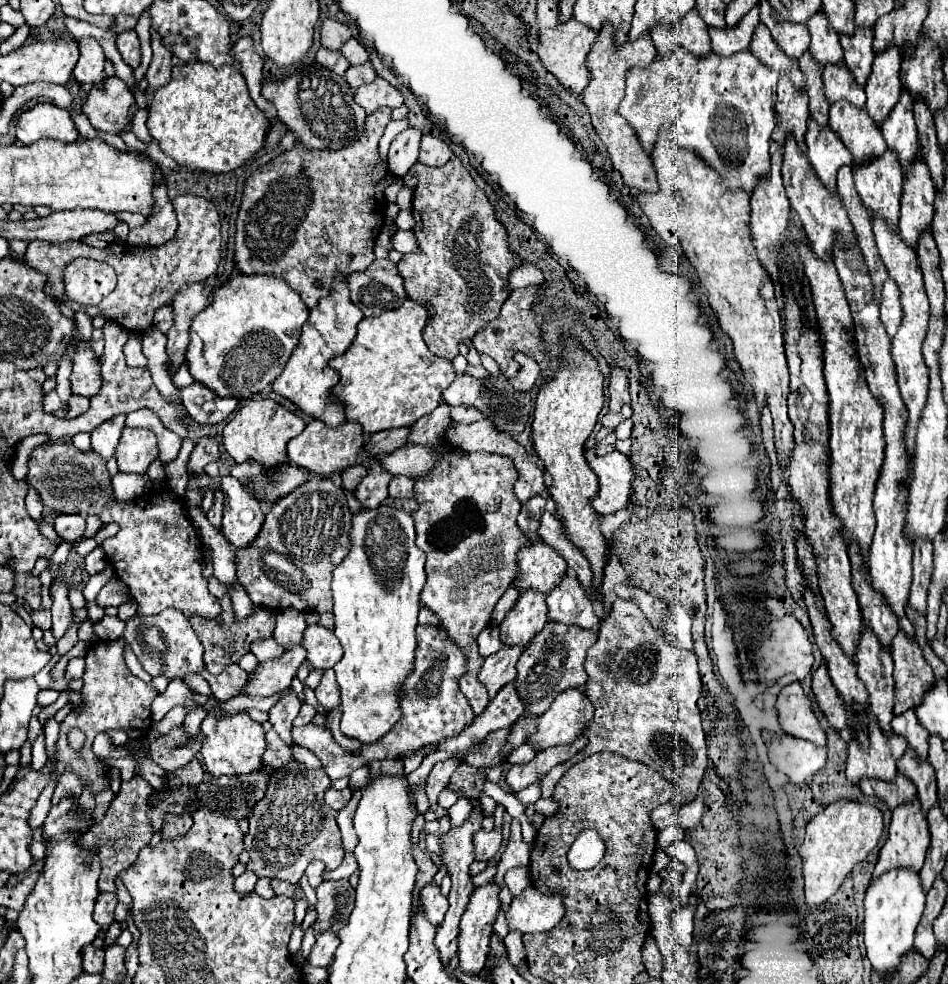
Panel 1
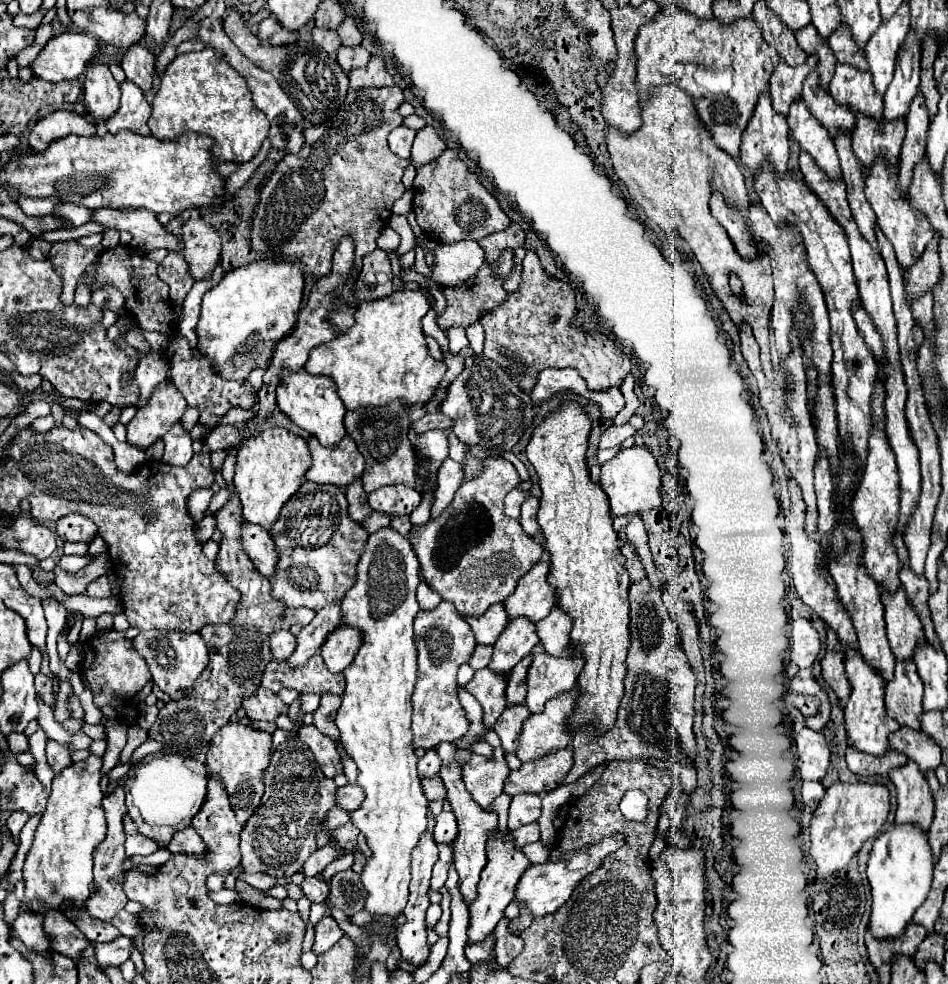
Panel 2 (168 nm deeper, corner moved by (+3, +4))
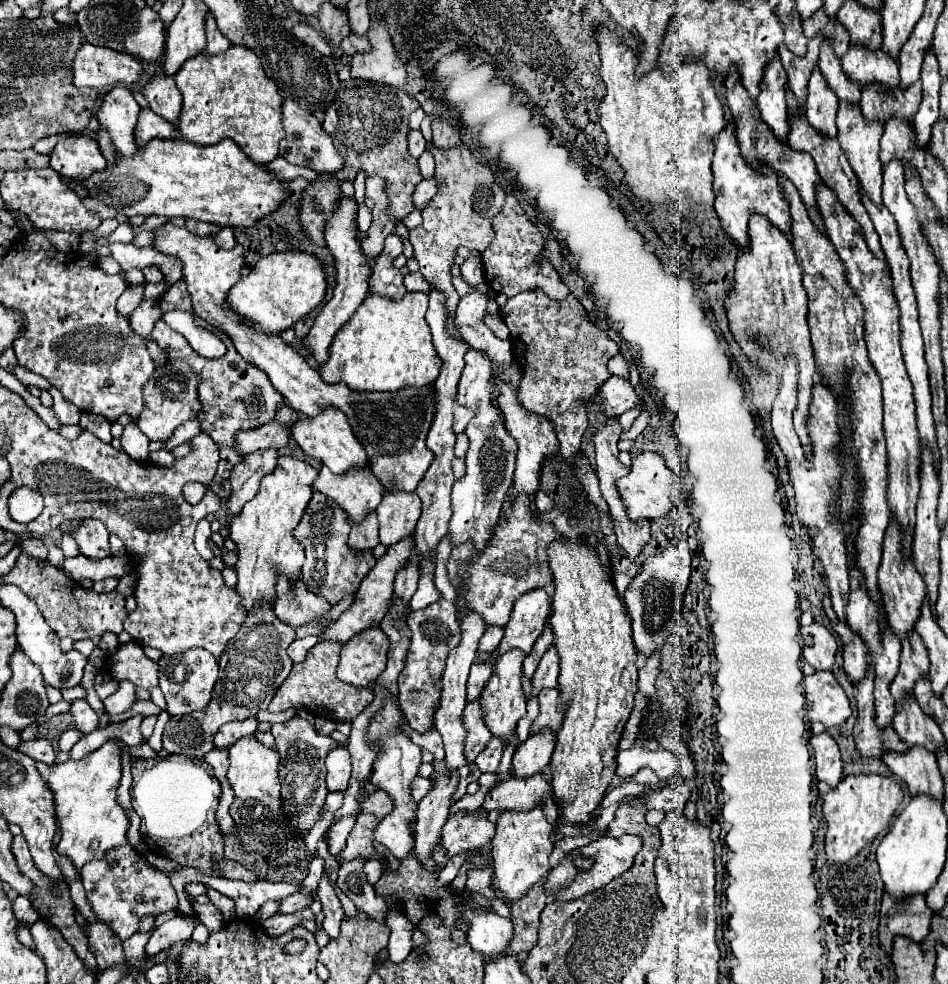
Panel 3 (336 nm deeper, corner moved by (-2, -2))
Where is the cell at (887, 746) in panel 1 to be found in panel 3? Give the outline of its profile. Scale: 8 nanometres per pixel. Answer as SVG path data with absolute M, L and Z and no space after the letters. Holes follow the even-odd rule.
M849 567L849 577L851 577L851 595L849 595L849 603L847 603L847 625L865 641L867 645L867 661L873 667L875 673L875 725L879 729L885 729L893 723L895 717L895 699L889 693L889 685L895 679L895 673L899 669L899 655L901 655L901 645L899 641L895 641L895 633L891 633L889 625L885 623L883 615L879 613L877 605L867 597L867 589L863 585L863 575L853 567Z

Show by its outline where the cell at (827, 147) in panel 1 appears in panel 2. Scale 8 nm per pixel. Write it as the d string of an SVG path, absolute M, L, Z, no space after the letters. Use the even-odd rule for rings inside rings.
M814 69L806 81L804 81L804 93L802 99L806 101L810 113L830 131L830 135L836 135L836 129L852 129L854 125L854 115L852 111L846 111L846 107L838 107L838 103L834 103L834 97L830 95L830 91L818 91L818 71Z

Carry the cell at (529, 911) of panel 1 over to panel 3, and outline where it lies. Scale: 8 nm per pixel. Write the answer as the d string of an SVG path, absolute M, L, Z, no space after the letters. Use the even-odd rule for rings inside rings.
M623 835L623 837L601 837L597 841L591 841L589 845L585 847L579 847L579 849L573 849L569 851L549 873L547 873L547 879L543 883L543 889L545 893L551 893L555 901L573 901L573 899L579 899L603 885L607 885L611 879L619 877L621 873L625 873L631 865L633 865L633 859L635 859L635 853L639 853L643 841L635 835ZM579 857L589 857L593 861L593 865L589 869L579 869L575 865L575 859Z

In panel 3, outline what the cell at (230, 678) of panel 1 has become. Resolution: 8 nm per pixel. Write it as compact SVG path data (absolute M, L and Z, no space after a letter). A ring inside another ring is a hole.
M297 715L291 717L289 721L273 723L271 733L277 741L277 753L281 757L279 781L281 781L283 813L297 827L297 831L309 833L309 829L325 815L325 797L329 795L329 789L325 785L323 761L325 755L333 747L337 747L337 743L331 737L315 733L315 727Z

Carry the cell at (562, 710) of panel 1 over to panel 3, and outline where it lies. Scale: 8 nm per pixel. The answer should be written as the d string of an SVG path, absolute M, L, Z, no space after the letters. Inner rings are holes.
M541 729L529 735L529 739L521 743L513 755L513 775L529 777L545 771L545 767L549 765L553 747L555 747L555 731Z

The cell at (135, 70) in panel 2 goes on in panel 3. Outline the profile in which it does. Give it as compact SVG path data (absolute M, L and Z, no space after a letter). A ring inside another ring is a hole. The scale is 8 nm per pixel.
M159 71L157 75L153 75L141 89L145 101L149 103L149 107L161 115L163 119L167 119L169 123L177 125L177 117L179 117L179 105L181 105L181 93L175 87L175 81L171 75L165 75L163 71Z

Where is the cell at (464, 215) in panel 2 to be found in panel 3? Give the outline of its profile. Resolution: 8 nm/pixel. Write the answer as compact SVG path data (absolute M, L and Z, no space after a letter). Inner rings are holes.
M457 145L457 147L447 149L447 151L435 149L435 147L427 147L427 149L435 157L433 179L437 181L437 193L421 213L423 225L409 233L411 245L489 245L489 241L493 241L493 225L491 225L493 217L499 215L503 201L505 201L505 191L497 185L491 169L481 165L471 155L471 151L463 145Z

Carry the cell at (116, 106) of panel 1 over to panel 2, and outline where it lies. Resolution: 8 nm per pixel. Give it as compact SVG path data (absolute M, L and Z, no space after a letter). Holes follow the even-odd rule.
M124 81L120 89L122 89L122 103L116 115L106 121L108 131L118 133L122 129L130 129L140 135L150 135L148 119L152 115L152 107L146 101L144 93L132 81Z

